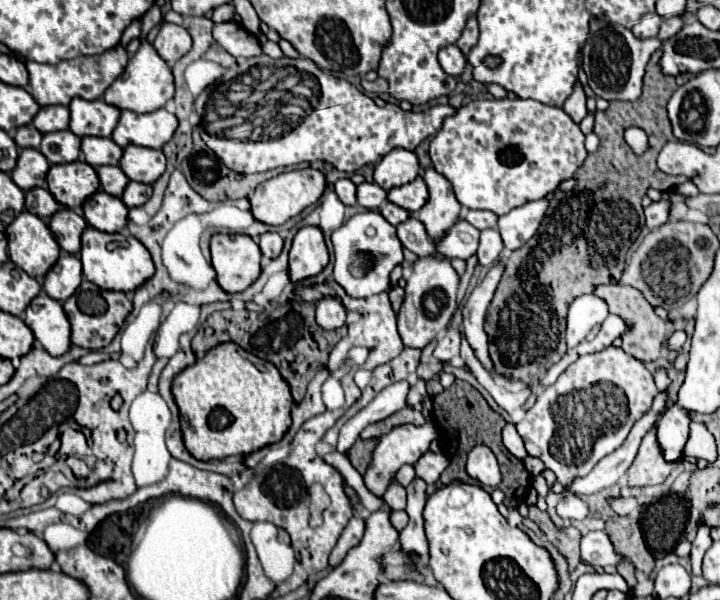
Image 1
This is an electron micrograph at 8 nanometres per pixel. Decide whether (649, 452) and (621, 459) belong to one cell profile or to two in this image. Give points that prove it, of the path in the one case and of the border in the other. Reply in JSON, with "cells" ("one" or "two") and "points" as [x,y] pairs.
{"cells":"two","points":[[625,477],[632,462],[635,460],[644,436],[655,427]]}

